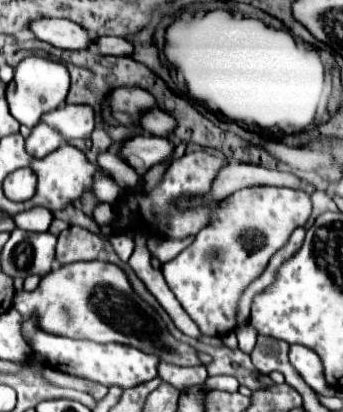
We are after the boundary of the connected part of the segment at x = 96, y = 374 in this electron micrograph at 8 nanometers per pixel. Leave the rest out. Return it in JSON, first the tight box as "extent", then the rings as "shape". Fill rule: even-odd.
{"extent":[22,317,158,389],"shape":[[[24,317],[22,323],[22,333],[26,333],[32,339],[32,351],[42,355],[50,367],[56,367],[60,371],[66,371],[70,375],[86,377],[92,381],[98,381],[106,387],[118,385],[122,389],[146,383],[158,375],[158,357],[142,353],[140,349],[118,345],[118,343],[94,343],[94,341],[74,341],[68,337],[58,337],[58,335],[48,335],[40,329],[36,329],[34,321]]]}

